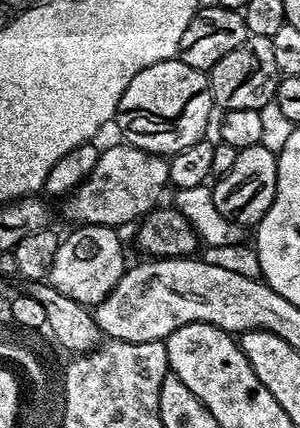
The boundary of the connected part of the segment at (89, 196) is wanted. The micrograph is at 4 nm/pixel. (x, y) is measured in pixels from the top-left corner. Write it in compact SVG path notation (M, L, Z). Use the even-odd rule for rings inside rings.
M117 142L101 151L92 173L63 201L64 216L68 220L76 220L72 222L80 226L101 224L107 228L119 229L121 224L131 224L147 216L161 203L160 195L163 194L164 188L168 187L168 160L165 157L159 156L157 152L136 148L133 144Z

